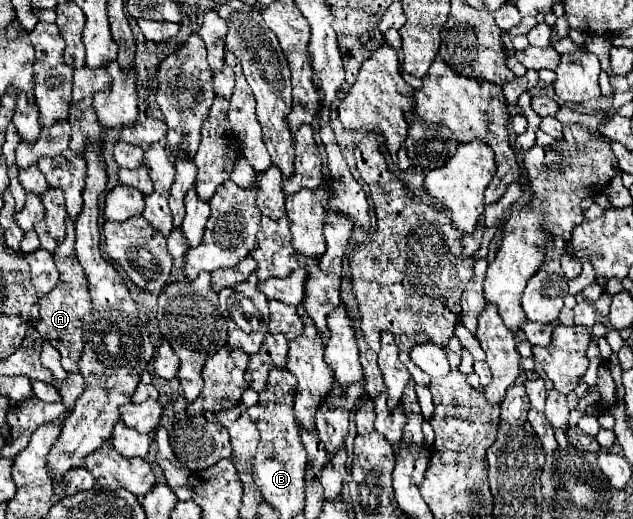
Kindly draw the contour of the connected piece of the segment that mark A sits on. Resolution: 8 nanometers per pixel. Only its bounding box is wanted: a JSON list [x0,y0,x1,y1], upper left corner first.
[36,220,90,372]

